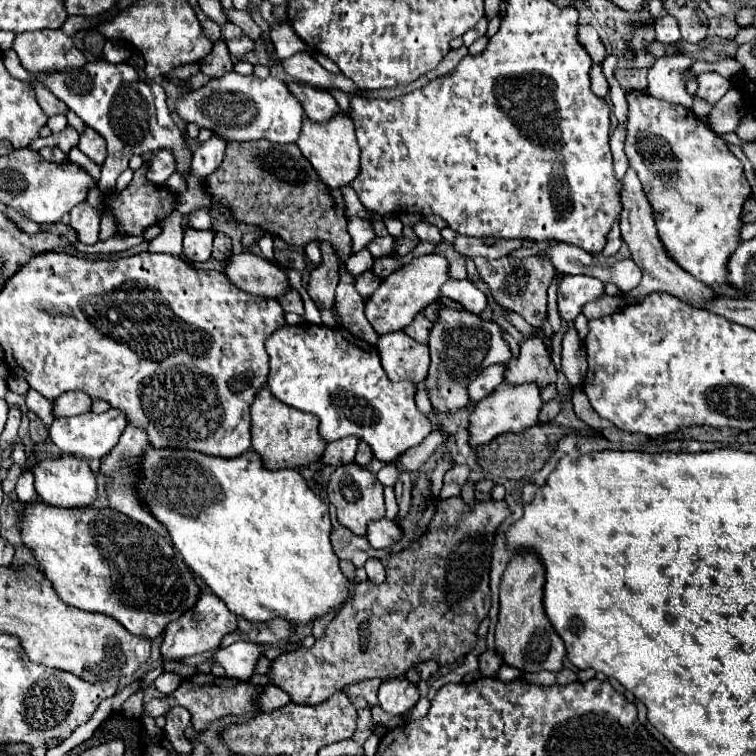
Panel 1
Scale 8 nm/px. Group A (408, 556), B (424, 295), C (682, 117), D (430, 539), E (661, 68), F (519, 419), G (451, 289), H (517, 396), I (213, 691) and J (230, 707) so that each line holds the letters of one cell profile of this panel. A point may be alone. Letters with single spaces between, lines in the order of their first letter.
A D
B
C
E
F H
G
I J

